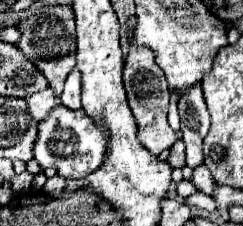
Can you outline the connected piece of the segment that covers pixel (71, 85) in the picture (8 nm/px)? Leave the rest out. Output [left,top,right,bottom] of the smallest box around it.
[60,68,82,108]

